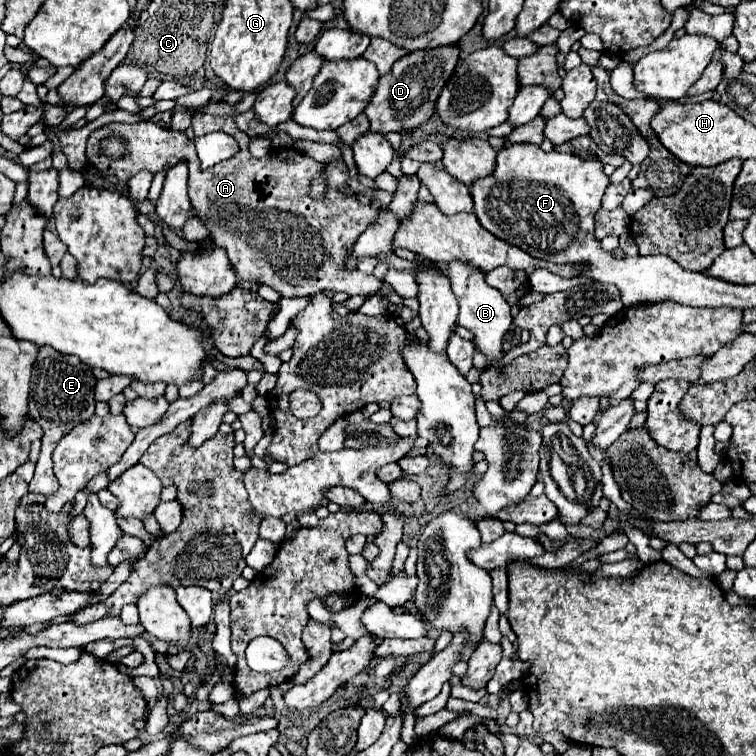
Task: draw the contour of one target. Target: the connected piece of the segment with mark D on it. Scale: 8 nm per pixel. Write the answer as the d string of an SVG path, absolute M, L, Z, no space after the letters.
M456 45L416 51L416 53L408 53L402 59L398 59L392 65L392 69L380 77L376 93L372 95L364 111L370 121L370 131L380 133L380 135L386 135L392 131L402 133L402 131L414 131L416 127L426 123L434 115L440 89L446 85L456 63L458 63Z

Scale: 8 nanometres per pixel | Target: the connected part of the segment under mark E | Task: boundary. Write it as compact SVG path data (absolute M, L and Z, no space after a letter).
M40 347L40 353L38 353L34 369L32 369L28 407L30 407L32 419L38 421L38 425L44 429L44 437L42 437L42 451L40 451L40 459L36 463L34 479L28 483L30 493L40 493L44 497L56 493L58 483L56 483L56 477L52 471L52 465L54 465L52 451L56 449L56 443L68 431L72 431L78 423L82 423L94 415L94 403L96 403L94 401L94 383L96 383L96 377L92 375L88 365L80 363L80 359L58 353L56 349L50 349L50 347Z

